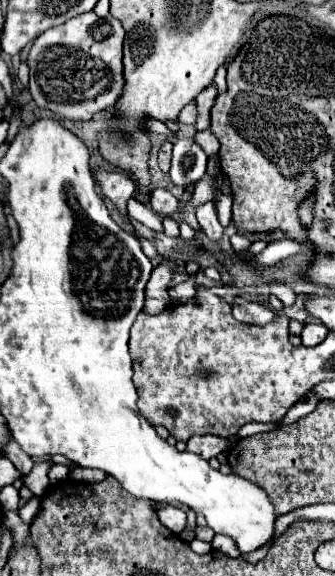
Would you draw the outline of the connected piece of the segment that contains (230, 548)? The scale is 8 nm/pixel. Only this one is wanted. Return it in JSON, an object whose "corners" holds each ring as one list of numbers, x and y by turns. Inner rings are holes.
{"corners":[[215,536,213,538,213,542,211,542,211,546,213,546,213,550,219,550,219,552,223,552,223,554,227,554,227,556,231,556,231,558,237,558,237,556,241,556,241,552,239,552,239,548,231,542,231,538,227,538,227,536]]}

